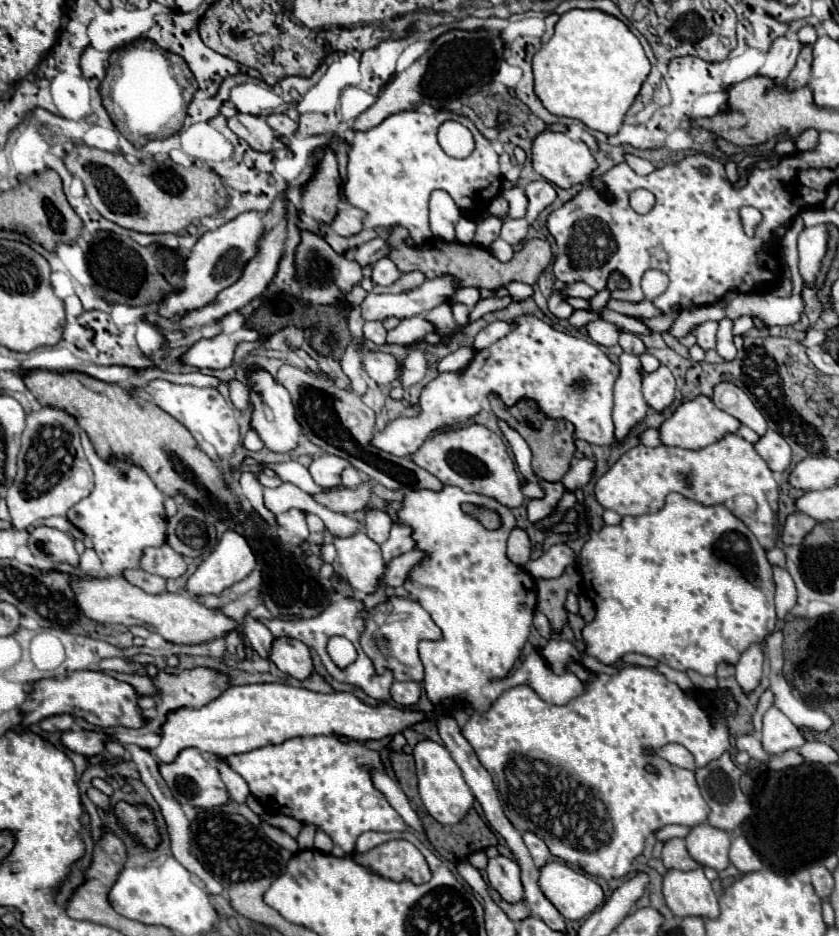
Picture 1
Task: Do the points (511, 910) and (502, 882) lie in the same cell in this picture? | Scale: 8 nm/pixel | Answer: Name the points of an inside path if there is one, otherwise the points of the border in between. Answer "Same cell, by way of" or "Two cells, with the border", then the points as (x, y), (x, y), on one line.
Two cells, with the border (489, 887), (493, 887), (501, 895), (501, 898), (505, 900), (505, 902), (515, 903), (523, 901)

